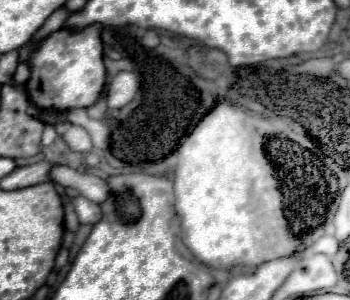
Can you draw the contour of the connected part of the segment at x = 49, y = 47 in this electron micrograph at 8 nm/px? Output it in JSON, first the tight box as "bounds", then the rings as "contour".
{"bounds":[26,29,106,111],"contour":[[[60,29],[42,41],[42,45],[30,55],[34,77],[28,79],[26,89],[32,103],[42,109],[58,111],[72,107],[90,107],[96,103],[106,83],[100,31],[102,29],[84,29],[84,33],[64,33],[64,29]]]}

